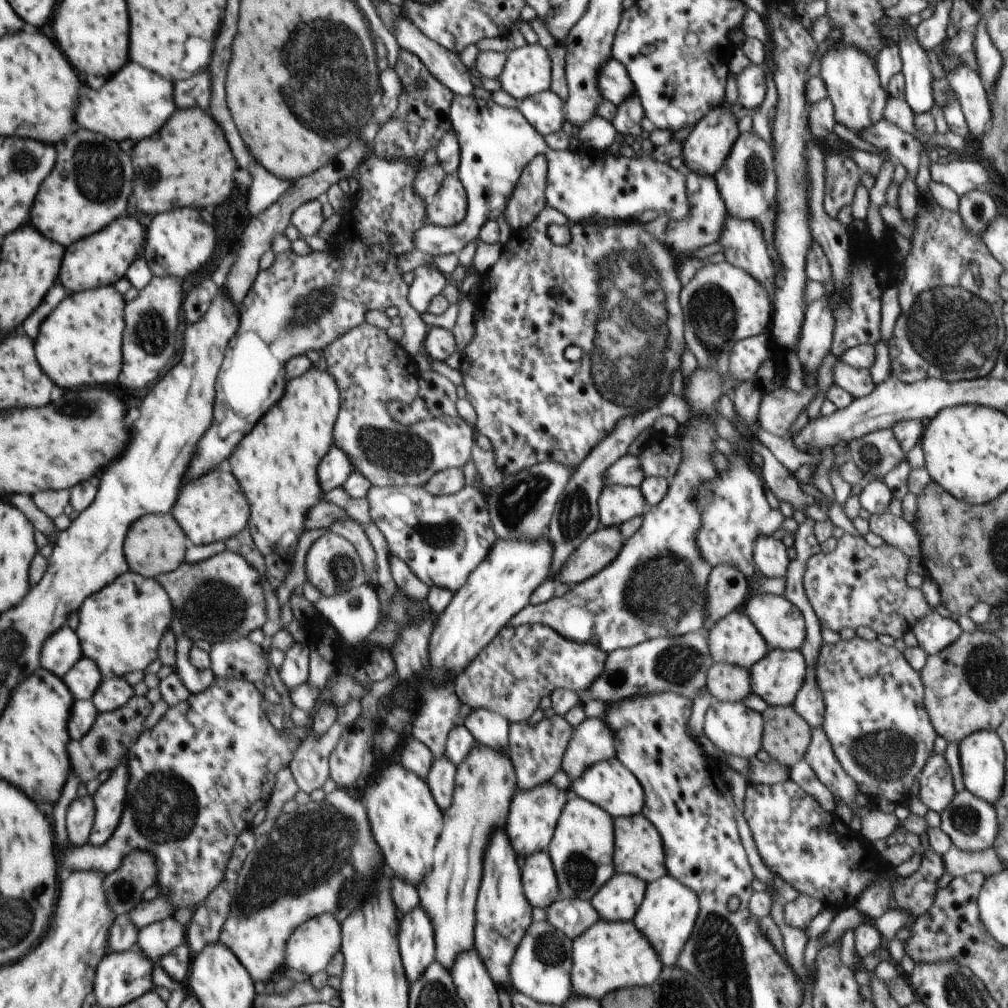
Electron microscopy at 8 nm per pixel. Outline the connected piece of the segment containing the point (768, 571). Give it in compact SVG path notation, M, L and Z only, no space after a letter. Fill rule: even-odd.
M760 534L754 540L756 542L754 542L752 558L755 567L767 578L786 577L790 560L783 542L774 538L772 534Z

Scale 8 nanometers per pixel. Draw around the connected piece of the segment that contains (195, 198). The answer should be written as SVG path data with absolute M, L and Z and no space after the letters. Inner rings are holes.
M200 108L178 110L158 134L134 146L134 166L138 166L138 186L134 186L136 206L144 214L170 212L174 208L202 208L222 204L234 188L236 160L222 128ZM206 186L208 190L202 190ZM222 186L224 190L214 190Z

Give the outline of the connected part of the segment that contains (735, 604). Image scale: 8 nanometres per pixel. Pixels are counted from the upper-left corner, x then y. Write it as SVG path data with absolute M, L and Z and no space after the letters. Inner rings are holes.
M718 564L712 569L706 593L706 612L712 626L730 612L742 609L751 595L748 578L730 564Z

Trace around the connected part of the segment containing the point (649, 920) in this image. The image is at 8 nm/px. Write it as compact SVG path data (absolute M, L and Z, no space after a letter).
M668 874L658 880L646 883L644 900L638 908L633 924L648 938L660 958L663 967L674 967L678 954L686 945L686 940L693 934L699 914L699 899L697 895Z

